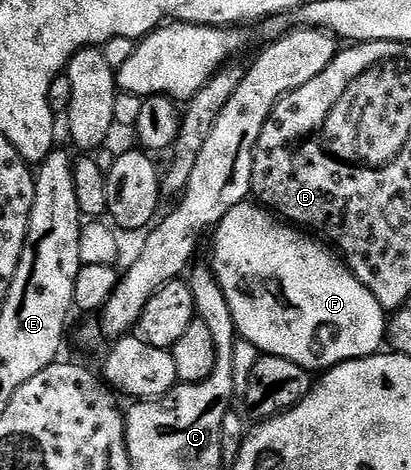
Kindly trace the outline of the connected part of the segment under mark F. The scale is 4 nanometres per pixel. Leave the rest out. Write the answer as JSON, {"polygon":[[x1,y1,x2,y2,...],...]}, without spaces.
{"polygon":[[253,202,235,206,235,210,221,219,212,236,213,277,227,298,227,306,231,306,237,336,251,342,258,353,287,358,310,370,328,370,336,364,382,351,387,340,386,309,381,308,375,294,355,278,340,255,330,251,320,239,282,222]]}

